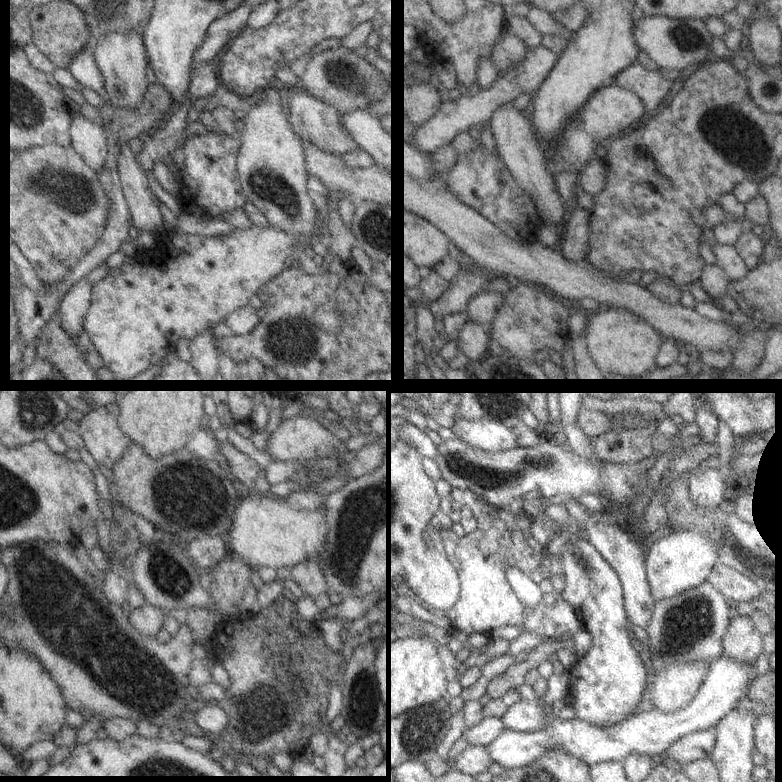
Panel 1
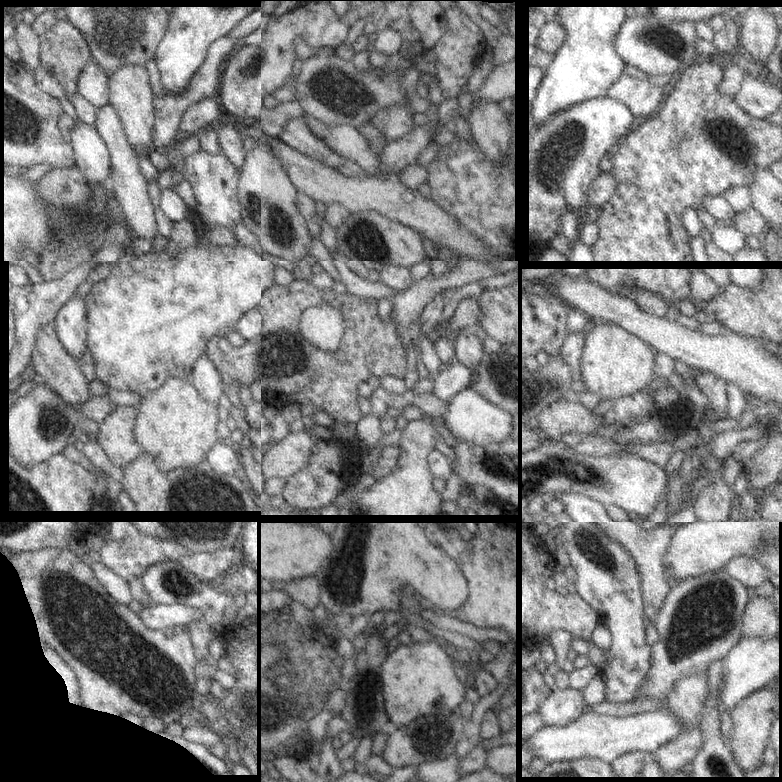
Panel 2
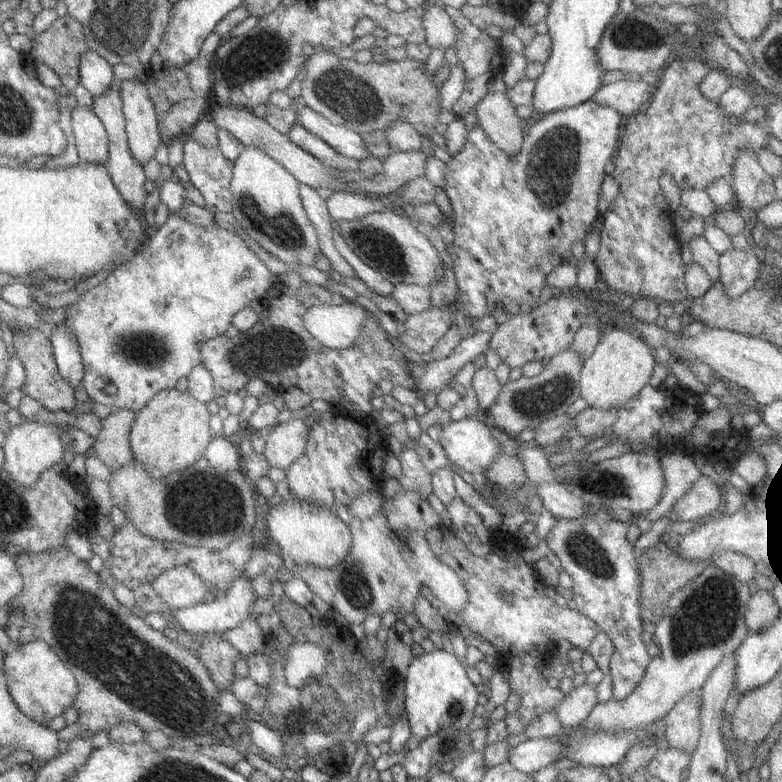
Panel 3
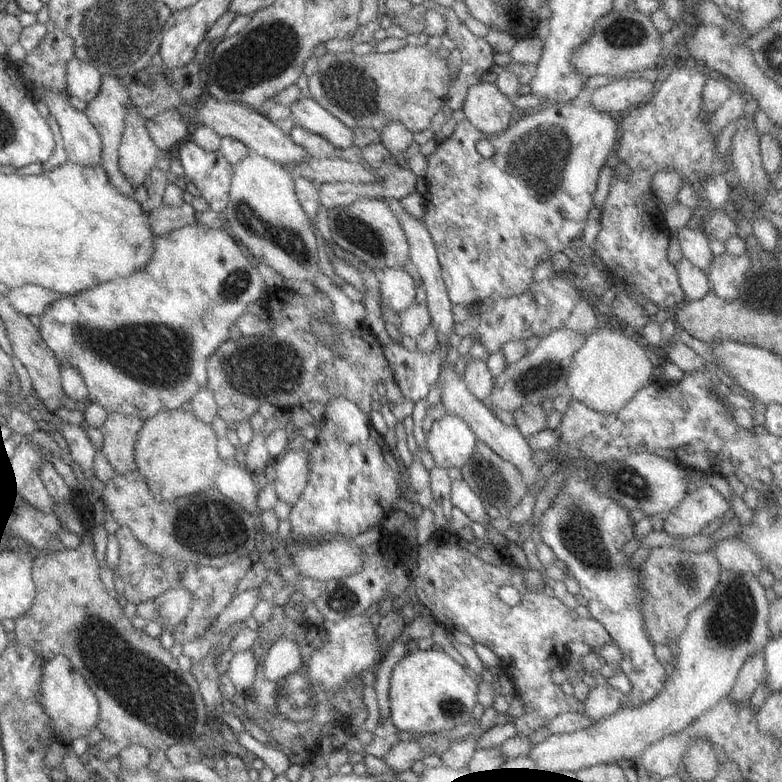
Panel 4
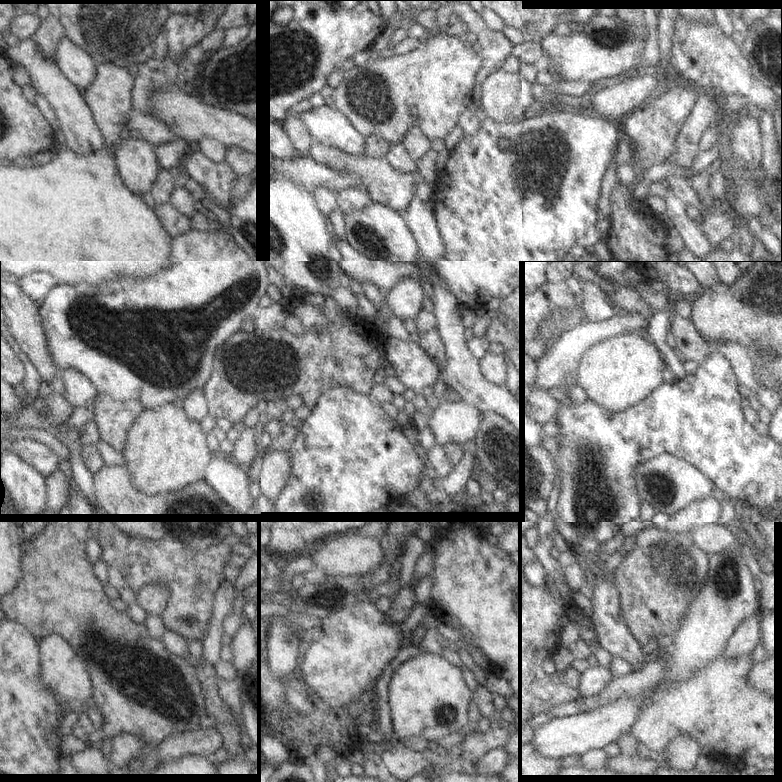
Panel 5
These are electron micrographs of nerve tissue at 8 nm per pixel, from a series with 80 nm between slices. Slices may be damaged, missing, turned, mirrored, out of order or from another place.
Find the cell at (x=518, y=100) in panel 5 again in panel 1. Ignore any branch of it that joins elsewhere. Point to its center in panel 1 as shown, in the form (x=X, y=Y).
(x=514, y=138)

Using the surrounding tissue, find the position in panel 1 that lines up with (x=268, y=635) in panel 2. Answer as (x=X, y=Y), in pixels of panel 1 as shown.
(x=273, y=626)

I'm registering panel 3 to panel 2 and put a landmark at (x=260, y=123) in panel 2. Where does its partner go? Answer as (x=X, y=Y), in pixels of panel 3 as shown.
(x=251, y=112)

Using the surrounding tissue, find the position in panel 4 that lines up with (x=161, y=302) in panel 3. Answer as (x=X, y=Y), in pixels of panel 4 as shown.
(x=158, y=307)

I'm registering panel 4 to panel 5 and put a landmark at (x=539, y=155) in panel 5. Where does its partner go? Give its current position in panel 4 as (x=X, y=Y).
(x=537, y=152)

